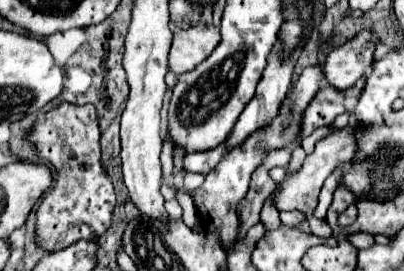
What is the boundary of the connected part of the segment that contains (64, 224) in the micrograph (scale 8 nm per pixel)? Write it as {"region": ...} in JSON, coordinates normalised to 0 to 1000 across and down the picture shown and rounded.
{"region":[[[153,380],[124,402],[104,446],[84,446],[69,483],[69,520],[84,535],[94,579],[129,601],[144,638],[129,705],[114,712],[89,779],[89,904],[114,934],[134,934],[198,882],[243,889],[277,823],[287,720],[272,661],[252,631],[238,395]]]}

